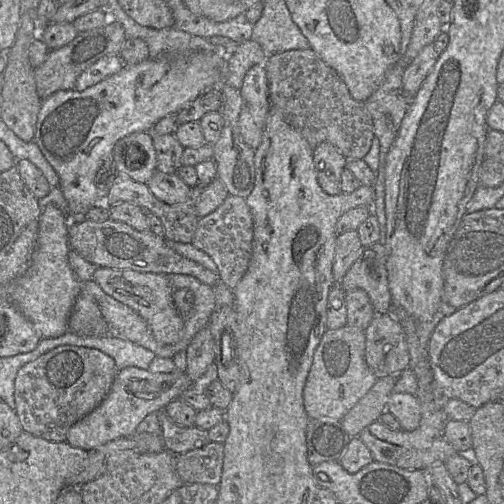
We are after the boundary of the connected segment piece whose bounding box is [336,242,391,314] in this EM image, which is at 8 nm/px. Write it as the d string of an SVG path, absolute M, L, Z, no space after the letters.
M382 243L363 247L358 258L339 283L346 292L364 290L376 314L389 313L391 293L388 286L386 249Z

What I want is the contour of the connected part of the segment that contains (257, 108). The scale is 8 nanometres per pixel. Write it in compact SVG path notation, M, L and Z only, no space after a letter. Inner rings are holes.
M257 64L248 70L240 92L242 96L238 119L240 133L246 144L257 149L261 144L263 129L272 106L264 65Z

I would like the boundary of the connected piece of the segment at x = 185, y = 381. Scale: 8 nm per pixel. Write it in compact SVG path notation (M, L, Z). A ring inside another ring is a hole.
M137 367L119 370L101 404L68 430L66 443L89 451L110 441L131 437L147 415L164 411L171 401L179 399L193 384L186 372L151 373Z

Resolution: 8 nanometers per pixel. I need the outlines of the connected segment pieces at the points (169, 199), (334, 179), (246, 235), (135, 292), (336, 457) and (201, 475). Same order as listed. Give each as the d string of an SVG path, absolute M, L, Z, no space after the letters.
M157 170L147 185L157 199L169 205L184 202L191 189L176 173L168 174Z
M322 142L313 148L313 163L317 180L322 190L329 195L338 195L341 191L341 174L347 159L328 142Z
M228 194L218 208L199 218L191 244L210 256L218 268L220 280L233 290L248 268L252 241L253 218L245 199Z
M98 267L93 274L94 282L117 301L138 313L147 323L155 340L169 345L177 342L184 328L184 320L175 308L172 287L167 274L142 273L129 269Z
M309 418L306 429L308 462L312 467L322 462L340 462L351 438L340 422Z
M210 441L201 448L176 455L175 469L183 484L218 486L221 480L224 444Z

